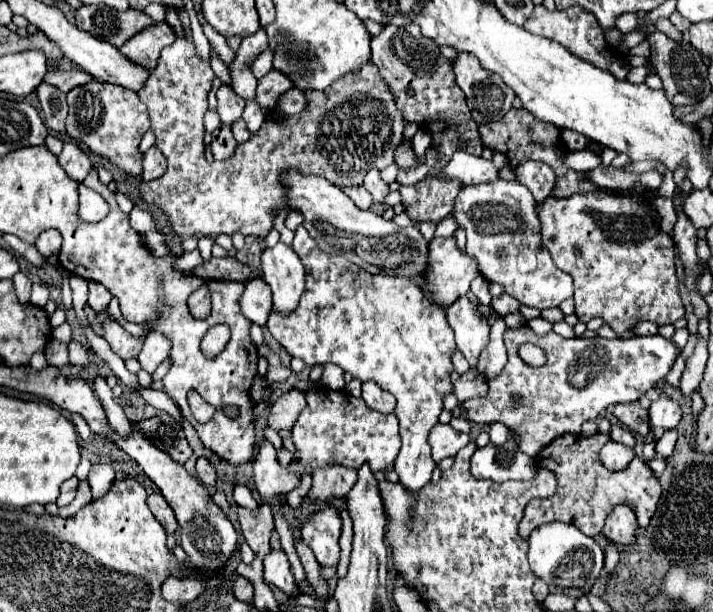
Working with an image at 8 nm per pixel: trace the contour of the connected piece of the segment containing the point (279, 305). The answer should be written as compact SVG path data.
M278 242L274 248L266 248L260 256L262 278L270 284L274 294L274 308L282 314L292 312L298 306L304 292L306 270L292 246Z

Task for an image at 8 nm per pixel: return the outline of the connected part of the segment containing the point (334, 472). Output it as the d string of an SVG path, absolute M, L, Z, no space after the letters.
M328 464L314 472L310 502L330 502L334 498L344 498L356 484L356 470L342 464Z

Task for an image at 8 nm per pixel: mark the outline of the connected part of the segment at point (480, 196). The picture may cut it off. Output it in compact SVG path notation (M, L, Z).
M496 180L492 184L464 186L454 204L454 216L468 232L468 250L478 260L482 276L498 282L520 304L546 310L572 298L572 276L558 270L542 246L538 204L520 182Z

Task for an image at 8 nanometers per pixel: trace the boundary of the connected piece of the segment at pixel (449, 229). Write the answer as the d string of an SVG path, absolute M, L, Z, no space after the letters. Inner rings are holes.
M448 214L436 228L436 234L434 236L442 236L442 238L448 238L448 236L454 236L454 232L458 230L458 224L456 220L452 218L452 214Z

